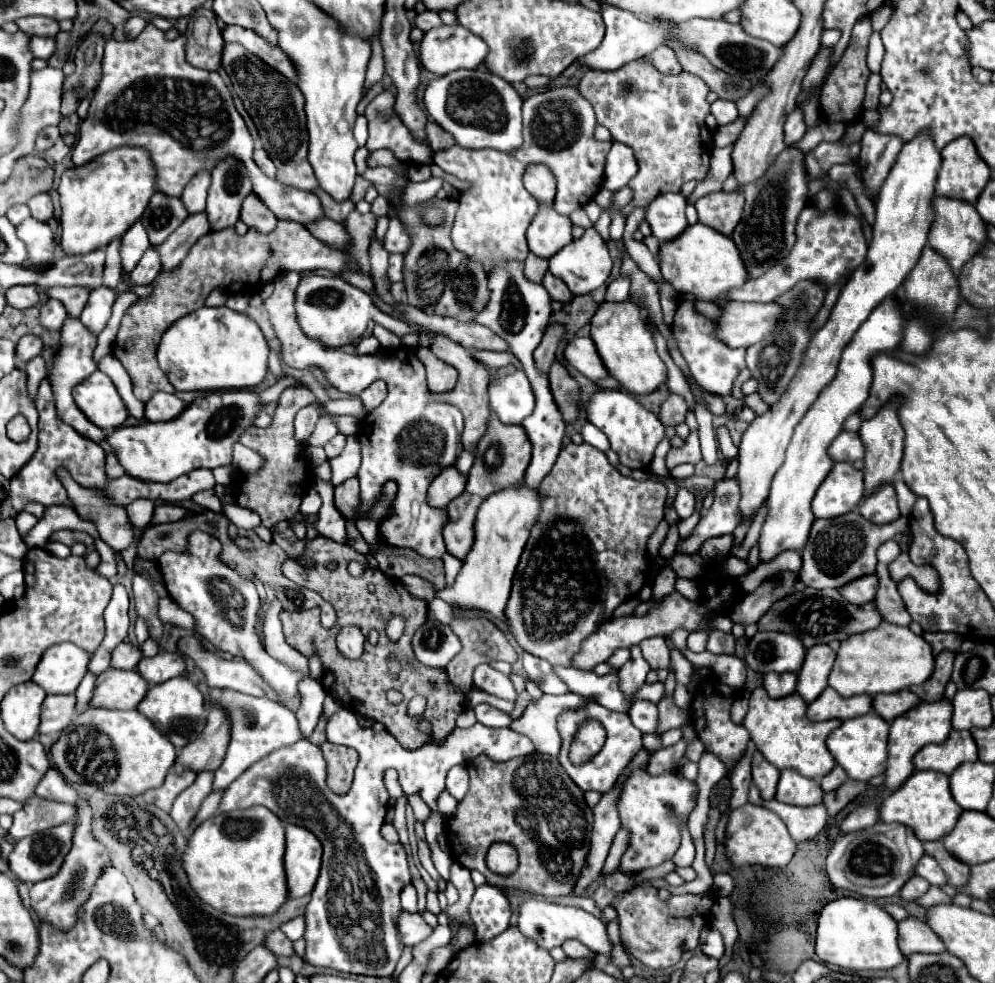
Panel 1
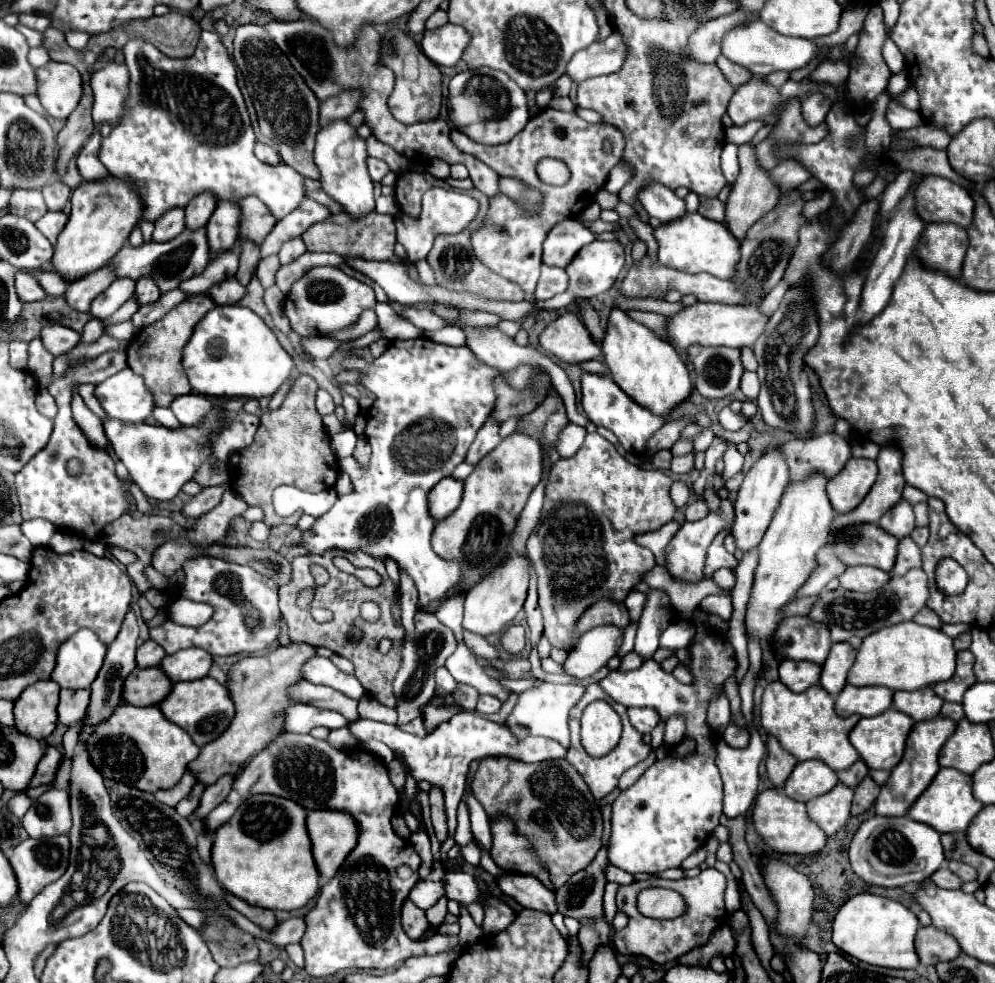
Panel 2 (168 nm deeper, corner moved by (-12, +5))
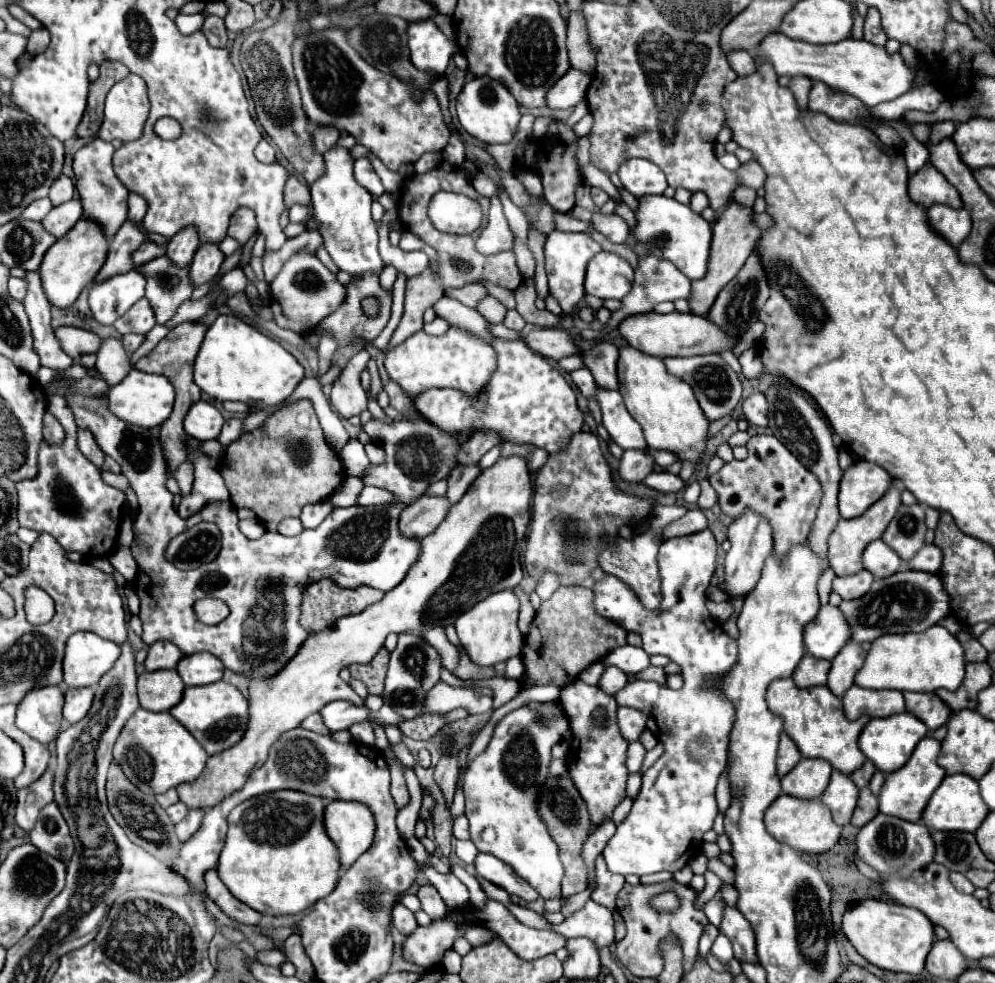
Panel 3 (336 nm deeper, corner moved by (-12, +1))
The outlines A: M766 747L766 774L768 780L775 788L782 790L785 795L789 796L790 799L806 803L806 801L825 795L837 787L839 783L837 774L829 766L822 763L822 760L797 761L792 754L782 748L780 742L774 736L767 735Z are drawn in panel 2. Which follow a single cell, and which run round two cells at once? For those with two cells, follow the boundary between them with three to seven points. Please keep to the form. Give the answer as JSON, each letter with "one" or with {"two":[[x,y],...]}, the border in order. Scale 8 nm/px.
{"A":{"two":[[798,761],[786,778],[782,789]]}}

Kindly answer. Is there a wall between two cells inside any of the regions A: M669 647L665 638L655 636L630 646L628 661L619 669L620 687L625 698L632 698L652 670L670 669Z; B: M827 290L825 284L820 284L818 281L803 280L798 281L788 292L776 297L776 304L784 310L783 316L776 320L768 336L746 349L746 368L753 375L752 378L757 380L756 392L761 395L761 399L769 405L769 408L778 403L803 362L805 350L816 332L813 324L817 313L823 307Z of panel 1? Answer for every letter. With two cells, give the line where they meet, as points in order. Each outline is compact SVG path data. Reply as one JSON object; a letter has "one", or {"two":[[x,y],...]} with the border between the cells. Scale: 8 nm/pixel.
{"A":{"two":[[639,644],[638,647],[642,657],[651,670]]},"B":"one"}

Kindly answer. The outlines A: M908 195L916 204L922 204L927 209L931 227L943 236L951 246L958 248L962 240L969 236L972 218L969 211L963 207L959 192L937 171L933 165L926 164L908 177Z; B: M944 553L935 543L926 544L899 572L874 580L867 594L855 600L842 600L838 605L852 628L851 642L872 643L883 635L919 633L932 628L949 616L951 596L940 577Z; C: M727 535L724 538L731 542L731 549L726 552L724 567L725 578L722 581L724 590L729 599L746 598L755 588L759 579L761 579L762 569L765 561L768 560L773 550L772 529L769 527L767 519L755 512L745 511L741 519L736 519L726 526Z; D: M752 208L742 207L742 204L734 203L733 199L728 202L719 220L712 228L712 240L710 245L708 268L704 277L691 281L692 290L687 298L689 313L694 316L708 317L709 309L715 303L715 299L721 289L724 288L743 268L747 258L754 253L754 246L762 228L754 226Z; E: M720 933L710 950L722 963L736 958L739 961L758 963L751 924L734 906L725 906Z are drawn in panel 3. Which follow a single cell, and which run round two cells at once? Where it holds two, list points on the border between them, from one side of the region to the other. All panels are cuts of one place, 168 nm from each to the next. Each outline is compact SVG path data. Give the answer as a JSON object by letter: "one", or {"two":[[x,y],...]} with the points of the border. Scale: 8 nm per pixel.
{"A":{"two":[[962,207],[953,207],[945,203],[933,203],[927,209]]},"B":{"two":[[906,566],[923,571],[939,575]]},"C":"one","D":"one","E":{"two":[[720,933],[730,941],[734,957]]}}

